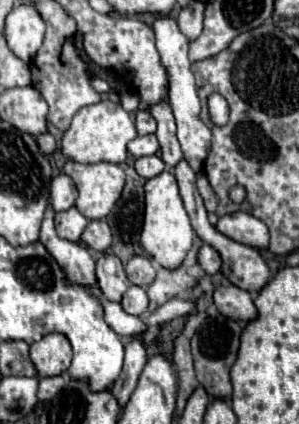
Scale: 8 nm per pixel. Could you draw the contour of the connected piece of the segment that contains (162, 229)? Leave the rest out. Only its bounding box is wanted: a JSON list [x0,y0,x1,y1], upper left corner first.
[140,170,194,270]

